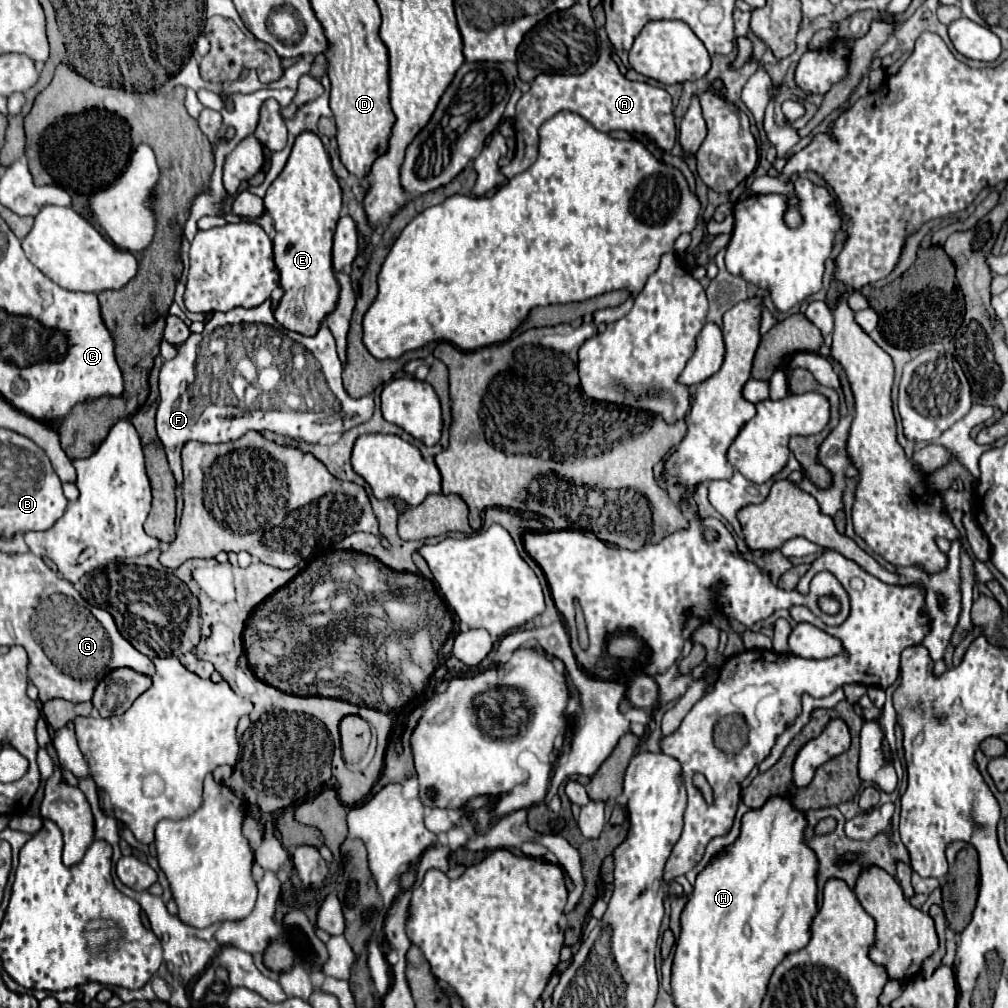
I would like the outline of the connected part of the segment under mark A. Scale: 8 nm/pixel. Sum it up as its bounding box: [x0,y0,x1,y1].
[501,51,677,179]

